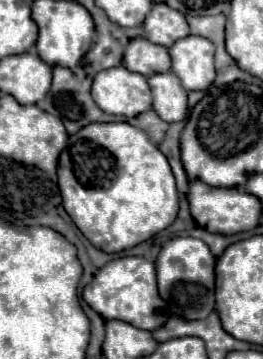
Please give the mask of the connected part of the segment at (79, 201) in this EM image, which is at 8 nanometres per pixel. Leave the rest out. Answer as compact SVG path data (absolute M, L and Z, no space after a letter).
M127 122L91 124L81 128L79 134L69 138L67 148L61 152L57 174L65 212L95 248L109 254L133 248L149 240L153 234L165 230L169 224L173 224L179 210L175 176L167 158L155 144L149 142L143 130Z

